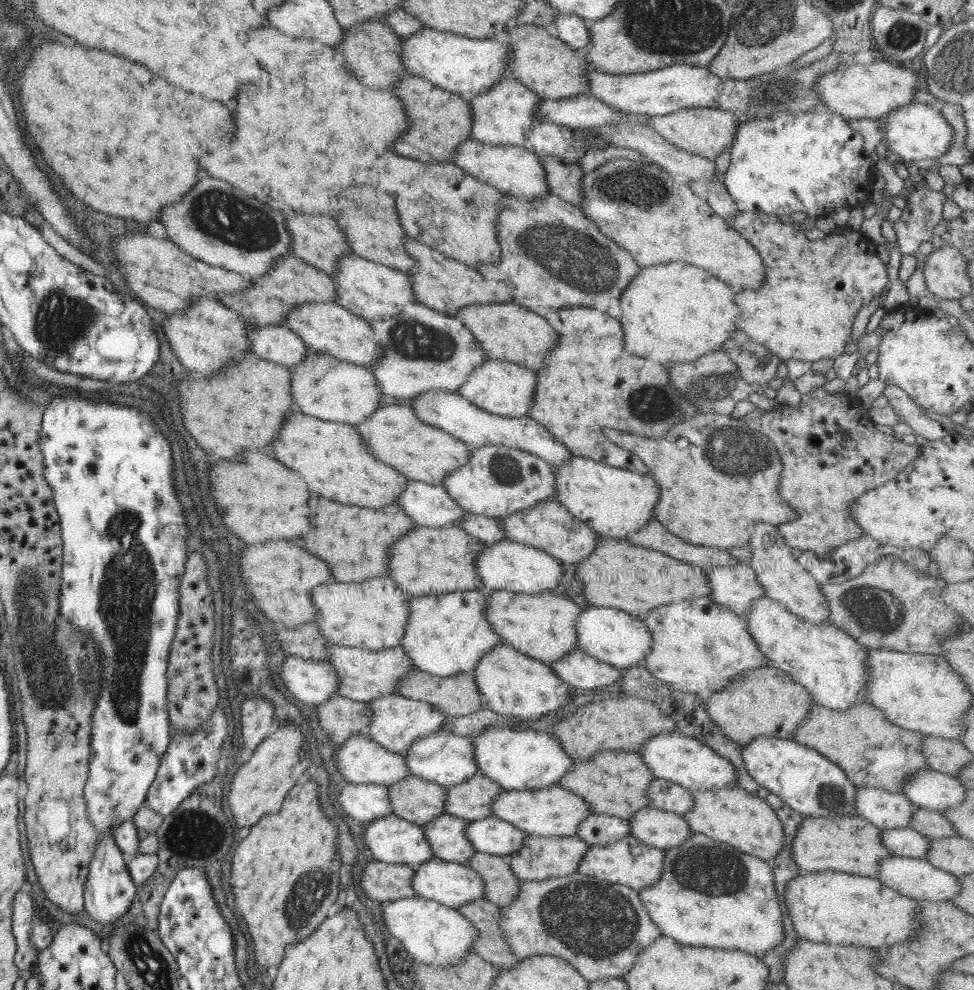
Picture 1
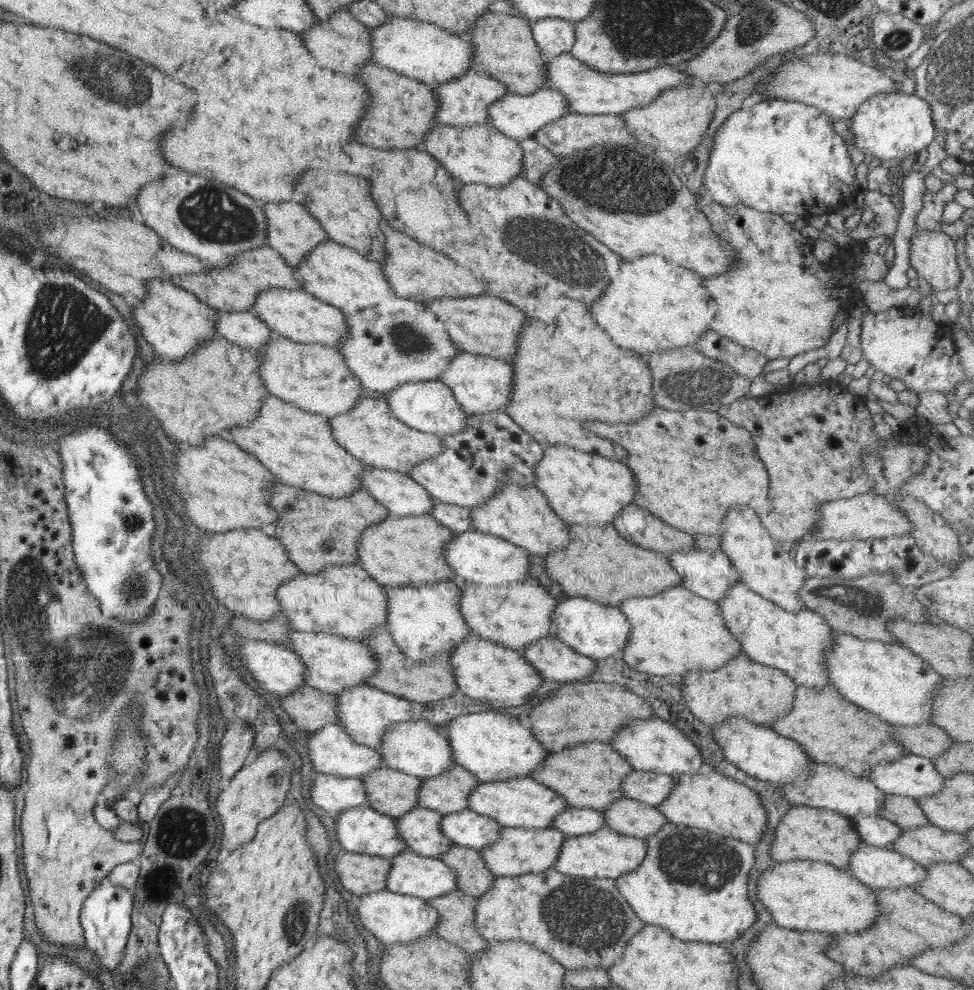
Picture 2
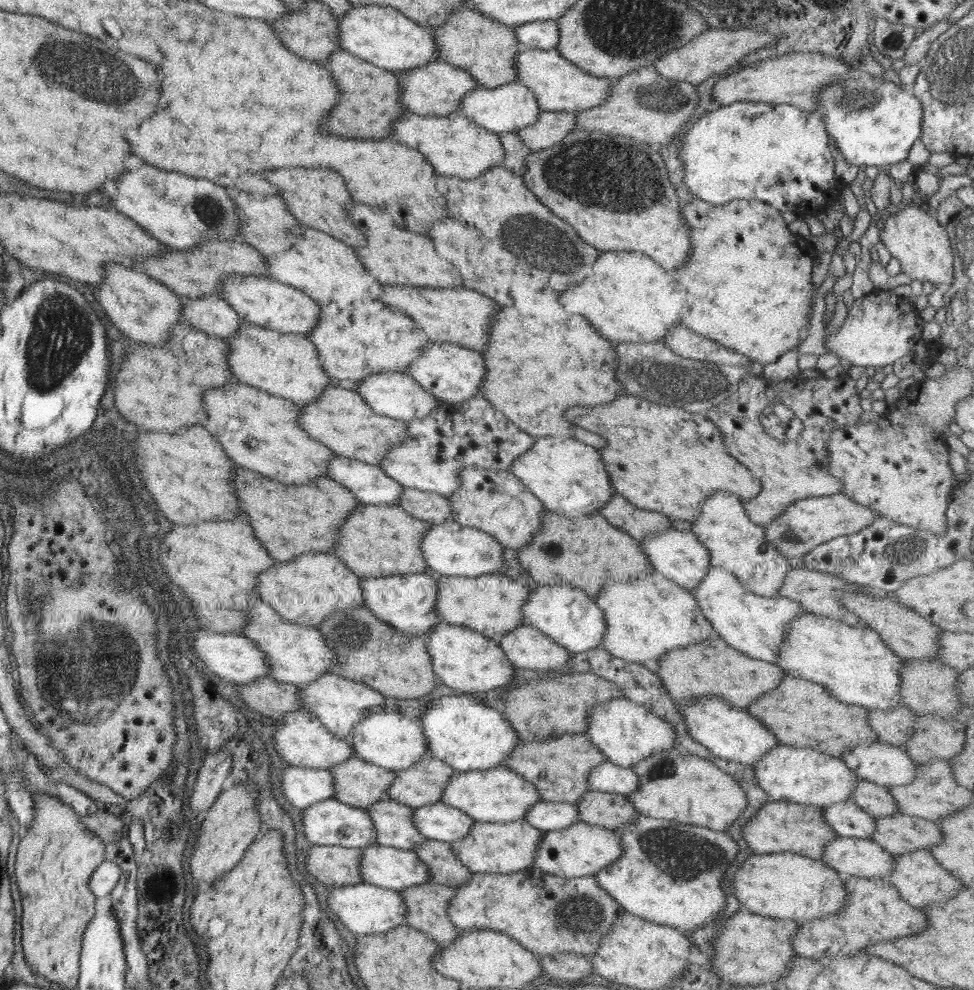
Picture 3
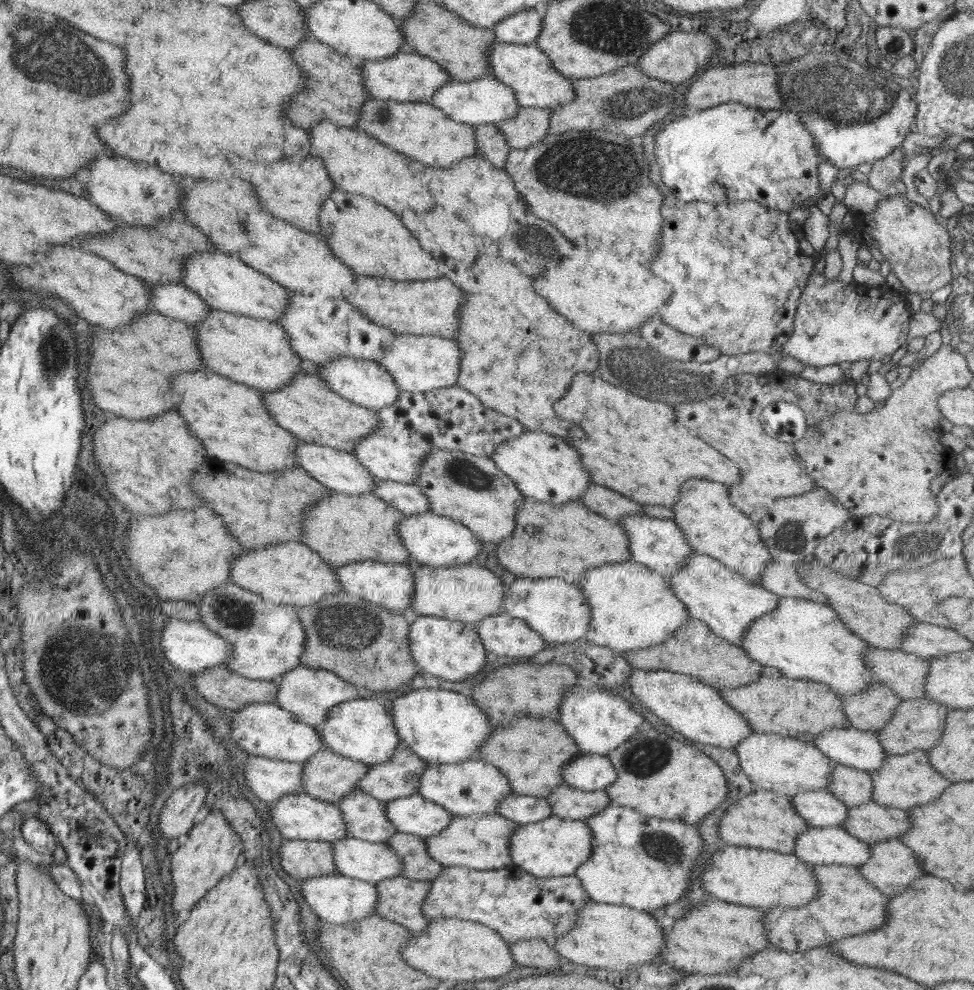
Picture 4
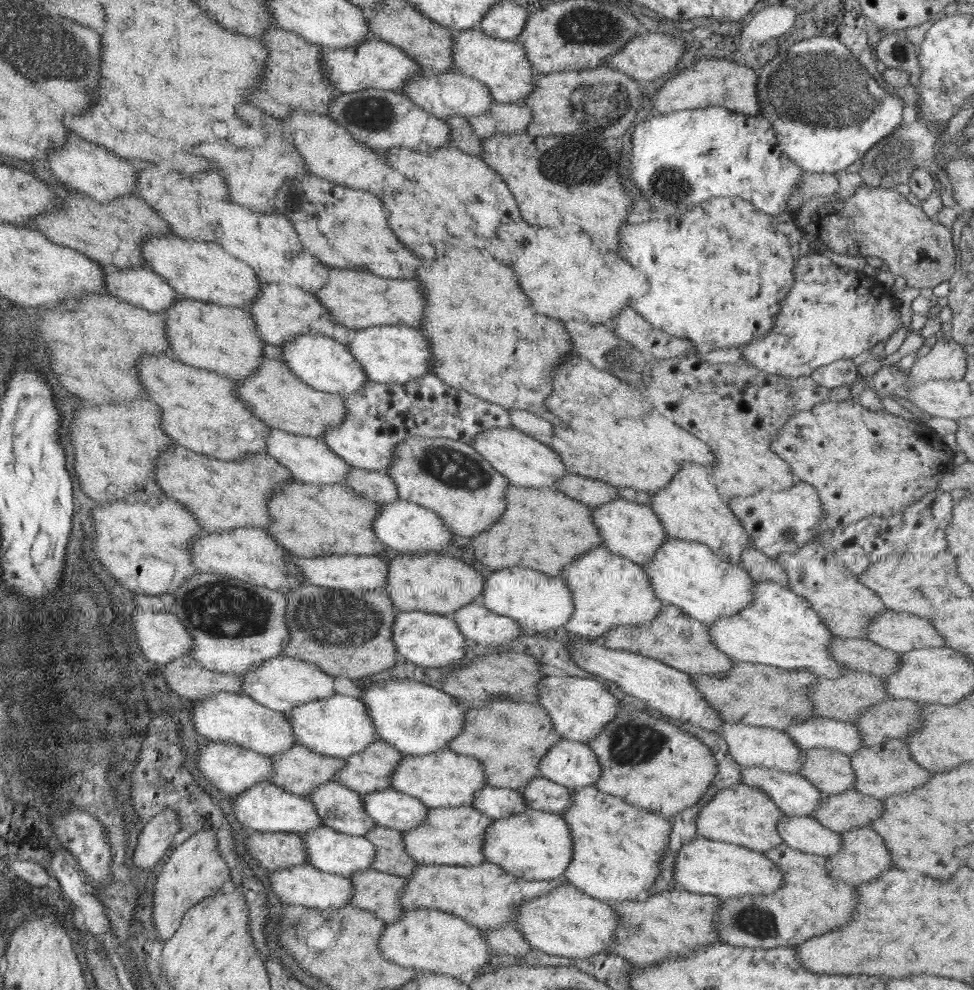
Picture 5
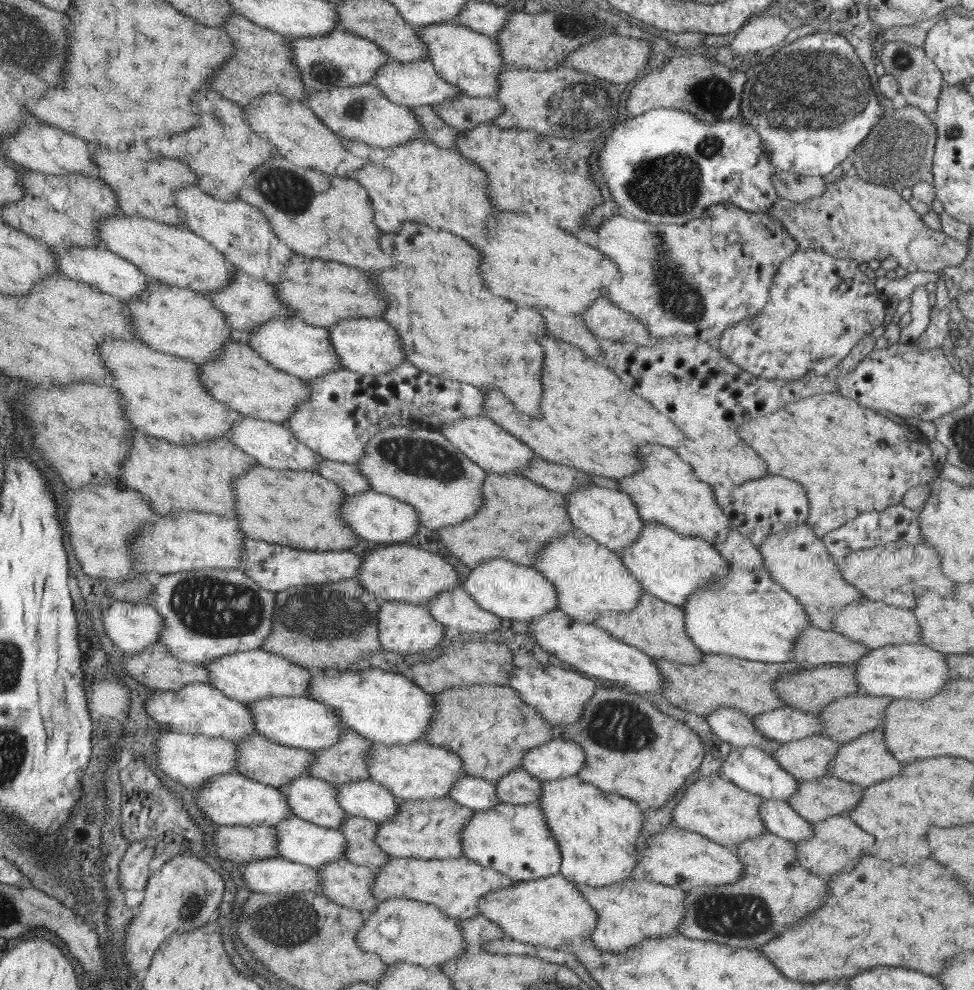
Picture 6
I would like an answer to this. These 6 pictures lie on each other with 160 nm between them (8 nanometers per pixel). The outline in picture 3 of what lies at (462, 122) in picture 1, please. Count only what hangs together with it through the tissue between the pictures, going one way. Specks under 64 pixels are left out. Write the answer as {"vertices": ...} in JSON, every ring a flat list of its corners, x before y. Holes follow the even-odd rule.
{"vertices":[[340,48,332,53,323,66,331,71,339,87,339,101,342,108,334,110,328,122,324,122,324,130,342,134,346,138,372,140,390,138,392,126,403,114,403,103,399,102,399,78,396,72,386,70,358,58,356,55]]}

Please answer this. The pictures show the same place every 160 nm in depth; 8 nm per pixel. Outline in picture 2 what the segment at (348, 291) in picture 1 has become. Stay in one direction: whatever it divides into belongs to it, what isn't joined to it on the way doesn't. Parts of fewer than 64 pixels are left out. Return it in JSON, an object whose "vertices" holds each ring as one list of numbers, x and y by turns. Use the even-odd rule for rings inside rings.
{"vertices":[[331,239,321,242,298,266,296,274,303,284,304,291,315,295,322,302,339,308,356,308,374,306,384,298,392,298,394,290,383,271,383,266,352,247,341,245],[356,304,356,306,348,306]]}

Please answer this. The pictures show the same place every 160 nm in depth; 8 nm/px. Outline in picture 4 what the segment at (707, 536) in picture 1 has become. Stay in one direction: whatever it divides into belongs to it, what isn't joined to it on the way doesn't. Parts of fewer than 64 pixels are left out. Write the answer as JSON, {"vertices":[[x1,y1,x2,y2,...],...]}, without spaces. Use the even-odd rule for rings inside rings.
{"vertices":[[576,374,570,390,553,404,562,421,573,422,584,432,582,438,564,437,581,454,581,463,589,472,592,482,615,490,638,504,672,507,677,503,681,486,691,478,706,478,727,486,738,484,741,474,737,465,721,455,713,446,691,433,679,420,677,410,668,403,645,399,630,391,616,387,598,374]]}

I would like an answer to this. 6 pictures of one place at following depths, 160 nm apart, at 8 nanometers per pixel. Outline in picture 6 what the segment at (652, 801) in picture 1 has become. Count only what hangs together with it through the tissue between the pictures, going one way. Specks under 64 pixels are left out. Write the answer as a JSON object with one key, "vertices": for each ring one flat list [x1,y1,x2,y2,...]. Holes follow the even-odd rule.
{"vertices":[[552,739,532,747,522,759,520,768,544,780,576,776,585,765,584,749,572,739]]}

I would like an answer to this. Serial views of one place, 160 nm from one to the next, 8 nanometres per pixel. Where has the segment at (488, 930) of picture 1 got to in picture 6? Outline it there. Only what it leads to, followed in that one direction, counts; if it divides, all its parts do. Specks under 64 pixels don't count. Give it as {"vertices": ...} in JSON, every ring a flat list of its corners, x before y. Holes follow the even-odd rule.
{"vertices":[[346,858,316,868,321,876,321,893,349,909,373,912,379,905,373,884,377,870,354,864]]}

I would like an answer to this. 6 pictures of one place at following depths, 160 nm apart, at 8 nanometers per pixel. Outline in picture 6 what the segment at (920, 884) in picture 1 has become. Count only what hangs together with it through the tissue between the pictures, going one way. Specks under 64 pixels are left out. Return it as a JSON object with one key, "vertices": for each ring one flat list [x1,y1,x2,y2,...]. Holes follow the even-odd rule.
{"vertices":[[763,799,759,813,767,830,784,840,796,843,815,834,813,824,802,818,786,801]]}

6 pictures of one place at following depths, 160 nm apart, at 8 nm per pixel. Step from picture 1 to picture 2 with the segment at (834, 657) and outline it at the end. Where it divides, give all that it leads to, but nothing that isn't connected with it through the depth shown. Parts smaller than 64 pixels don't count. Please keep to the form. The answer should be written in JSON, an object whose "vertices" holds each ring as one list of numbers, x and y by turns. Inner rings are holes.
{"vertices":[[742,582,734,583,726,595,715,603,724,617,726,628,752,661,785,671,799,686,822,690,831,684,825,658,835,645,834,631,822,614,807,609,786,612,774,602,749,590]]}

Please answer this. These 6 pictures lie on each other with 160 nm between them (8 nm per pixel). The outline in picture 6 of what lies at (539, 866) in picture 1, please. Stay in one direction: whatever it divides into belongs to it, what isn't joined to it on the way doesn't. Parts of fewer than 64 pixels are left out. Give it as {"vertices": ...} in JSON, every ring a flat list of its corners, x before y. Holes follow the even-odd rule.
{"vertices":[[449,796,420,800,400,800,399,812,393,820,380,822,375,838,378,848,390,857,416,858,424,860,446,860,463,856,463,828,475,815,475,810,456,802]]}

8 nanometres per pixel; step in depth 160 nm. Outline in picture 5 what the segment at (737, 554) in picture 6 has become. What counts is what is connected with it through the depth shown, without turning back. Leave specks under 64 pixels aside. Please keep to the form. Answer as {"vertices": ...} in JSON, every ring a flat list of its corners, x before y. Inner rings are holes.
{"vertices":[[747,548,741,556,740,565,749,573,754,582,774,581,782,587,788,587,788,578,784,569,776,564,777,558,770,558,756,548]]}

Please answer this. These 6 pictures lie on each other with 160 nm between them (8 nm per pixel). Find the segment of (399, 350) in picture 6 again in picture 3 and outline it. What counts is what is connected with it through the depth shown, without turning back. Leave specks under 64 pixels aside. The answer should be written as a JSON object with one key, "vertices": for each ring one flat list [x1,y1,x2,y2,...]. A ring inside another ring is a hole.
{"vertices":[[443,342,431,343,408,367,406,373,426,390,435,394,440,401,460,403,468,401,483,393,483,380,487,376,487,364,483,354,470,350,456,343]]}

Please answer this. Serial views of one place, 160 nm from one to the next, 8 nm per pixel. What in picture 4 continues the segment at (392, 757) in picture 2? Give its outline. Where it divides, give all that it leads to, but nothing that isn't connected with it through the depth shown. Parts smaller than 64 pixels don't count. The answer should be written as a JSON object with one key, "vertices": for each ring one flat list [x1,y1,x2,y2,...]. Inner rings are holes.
{"vertices":[[356,699,332,707,328,719,317,728,325,748,336,754,362,761,369,766,386,762,403,747,402,738,395,727,395,720,384,704,373,699]]}

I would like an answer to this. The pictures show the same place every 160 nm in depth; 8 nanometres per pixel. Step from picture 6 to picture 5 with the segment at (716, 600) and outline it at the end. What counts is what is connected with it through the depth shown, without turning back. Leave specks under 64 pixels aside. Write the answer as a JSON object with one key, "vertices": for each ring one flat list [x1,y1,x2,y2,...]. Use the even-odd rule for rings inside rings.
{"vertices":[[774,581,752,582,752,603,746,609,729,616,719,618,702,631,710,642,733,661,752,662,752,664,770,664,772,668,809,669,816,678,838,678,848,667,838,662,829,651,834,635,826,628,822,617,798,594]]}

